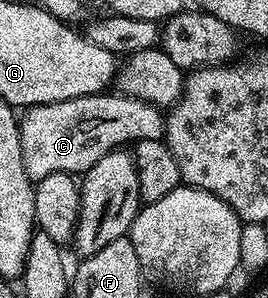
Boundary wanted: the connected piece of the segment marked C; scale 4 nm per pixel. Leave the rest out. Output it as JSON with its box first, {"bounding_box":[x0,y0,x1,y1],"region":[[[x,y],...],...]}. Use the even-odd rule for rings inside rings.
{"bounding_box":[21,91,165,182],"region":[[[106,91],[52,104],[35,104],[22,113],[21,154],[31,181],[37,182],[54,172],[82,174],[120,146],[134,145],[137,140],[164,139],[165,116],[156,105],[132,96],[111,95]]]}

